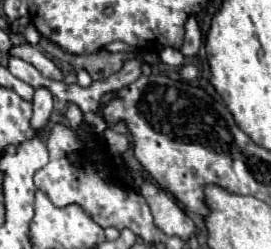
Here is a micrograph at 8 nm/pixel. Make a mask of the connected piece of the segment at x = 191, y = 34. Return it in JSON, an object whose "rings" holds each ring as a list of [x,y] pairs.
{"rings":[[[189,17],[185,23],[185,39],[183,39],[183,45],[179,51],[183,53],[183,57],[193,57],[193,55],[197,55],[199,45],[201,45],[201,31],[197,27],[195,17]]]}

